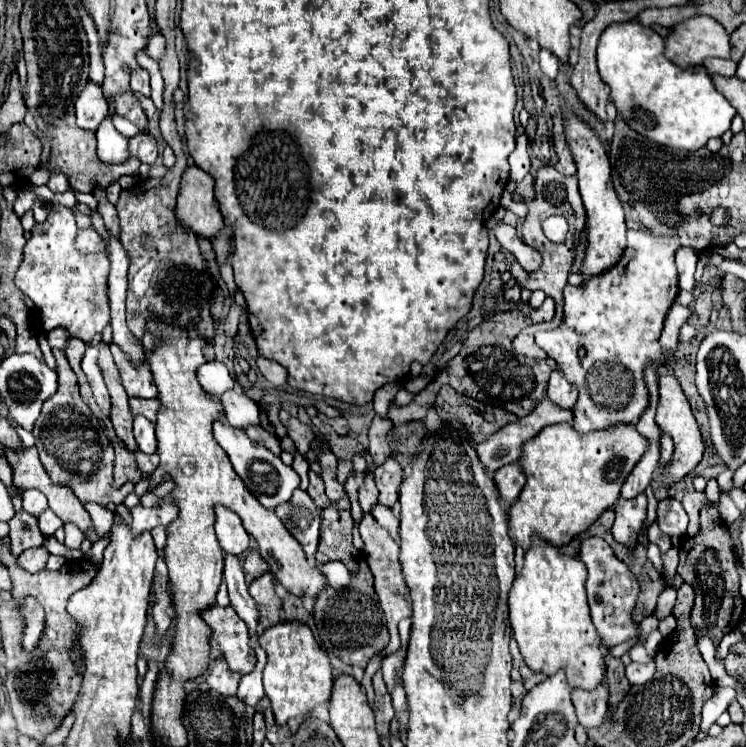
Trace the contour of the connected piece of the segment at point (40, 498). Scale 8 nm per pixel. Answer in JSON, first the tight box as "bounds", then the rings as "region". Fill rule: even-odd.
{"bounds":[22,489,48,517],"region":[[[28,489],[22,493],[22,507],[29,514],[38,517],[48,508],[48,501],[40,491]]]}

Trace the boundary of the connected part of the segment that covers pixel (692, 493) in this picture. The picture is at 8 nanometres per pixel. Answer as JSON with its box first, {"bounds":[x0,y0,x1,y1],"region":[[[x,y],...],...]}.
{"bounds":[682,488,710,536],"region":[[[690,488],[684,492],[684,498],[682,498],[682,506],[684,510],[688,512],[690,516],[690,524],[688,524],[688,536],[694,536],[698,532],[698,514],[700,514],[700,508],[710,504],[706,500],[706,496],[702,492],[696,492],[696,490]]]}

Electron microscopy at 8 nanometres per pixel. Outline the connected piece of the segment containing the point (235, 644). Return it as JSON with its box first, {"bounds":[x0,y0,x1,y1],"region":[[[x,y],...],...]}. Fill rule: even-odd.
{"bounds":[202,606,256,674],"region":[[[210,606],[202,612],[204,622],[212,628],[212,640],[218,640],[220,650],[230,670],[246,674],[256,664],[256,654],[250,646],[248,628],[238,620],[238,614],[230,606]]]}

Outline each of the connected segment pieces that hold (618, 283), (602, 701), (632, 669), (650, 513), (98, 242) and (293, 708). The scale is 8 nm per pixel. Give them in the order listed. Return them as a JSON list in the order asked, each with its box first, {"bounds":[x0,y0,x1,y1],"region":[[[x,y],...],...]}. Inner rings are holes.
[{"bounds":[536,230,680,432],"region":[[[630,230],[628,246],[626,246],[620,262],[614,268],[610,268],[608,272],[604,272],[602,276],[594,276],[582,288],[566,284],[562,290],[564,292],[564,322],[562,322],[562,326],[552,332],[536,334],[536,344],[540,348],[544,348],[546,354],[558,362],[560,368],[566,368],[566,376],[570,376],[570,380],[574,380],[574,384],[578,384],[579,396],[578,402],[574,406],[574,424],[572,424],[578,432],[606,428],[616,422],[634,422],[642,414],[642,408],[646,408],[646,386],[642,384],[642,368],[654,356],[658,356],[658,336],[662,332],[664,318],[680,290],[678,288],[678,272],[676,272],[676,264],[674,264],[674,252],[678,250],[678,246],[680,246],[678,240],[654,240],[654,236],[650,236],[650,232],[646,232],[646,230],[638,230],[638,232]],[[578,346],[586,348],[586,356],[582,360],[578,358]],[[598,364],[602,364],[602,368],[608,364],[618,364],[624,370],[628,370],[632,374],[632,392],[630,394],[624,392],[624,388],[618,384],[620,378],[602,378]],[[602,384],[606,384],[606,396],[610,396],[610,404],[614,404],[614,408],[618,408],[618,410],[598,404],[590,398],[590,392],[598,392],[598,388],[602,388]]]},{"bounds":[572,682,610,730],"region":[[[602,682],[594,690],[574,688],[572,702],[576,706],[578,722],[586,730],[600,728],[604,724],[604,716],[606,716],[606,710],[608,710],[608,698],[610,698],[610,692],[608,692],[608,684],[606,682]]]},{"bounds":[626,657,656,684],"region":[[[653,657],[650,662],[646,664],[636,664],[636,662],[630,662],[626,666],[626,678],[630,684],[646,684],[648,680],[653,680],[656,671],[656,664]]]},{"bounds":[644,485,658,528],"region":[[[651,485],[646,488],[644,493],[647,497],[647,518],[645,520],[645,526],[649,528],[652,522],[654,522],[657,517],[656,510],[658,506],[658,500],[654,496]]]},{"bounds":[78,228,104,252],"region":[[[86,228],[78,232],[78,250],[80,252],[102,252],[104,242],[94,228]]]},{"bounds":[260,622,332,724],"region":[[[282,622],[260,636],[260,646],[268,654],[264,668],[264,690],[270,698],[272,712],[278,724],[288,724],[292,718],[306,718],[316,706],[332,696],[332,666],[328,654],[314,640],[308,626],[300,622]]]}]

